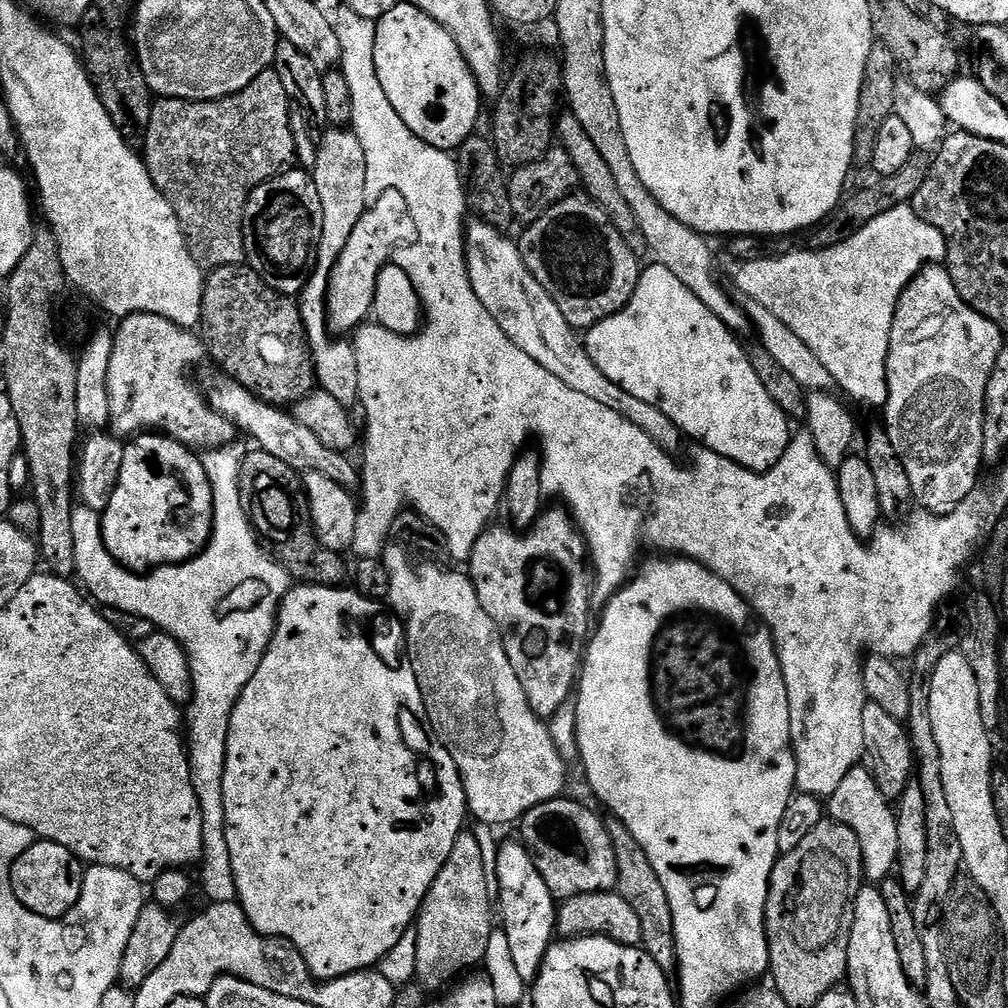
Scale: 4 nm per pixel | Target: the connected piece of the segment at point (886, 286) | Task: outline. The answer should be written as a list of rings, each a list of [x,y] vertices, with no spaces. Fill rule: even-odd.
[[[900,204],[894,210],[886,210],[881,216],[874,218],[874,222],[862,226],[862,230],[853,232],[851,236],[845,236],[842,242],[838,242],[838,246],[807,251],[800,252],[800,250],[794,250],[782,258],[770,258],[762,262],[740,264],[736,272],[735,291],[754,298],[754,302],[762,302],[762,306],[766,306],[766,310],[770,310],[770,314],[778,314],[778,318],[782,318],[782,322],[786,322],[786,326],[790,326],[790,330],[794,330],[794,334],[798,334],[798,338],[802,338],[802,342],[806,342],[806,346],[810,346],[810,350],[814,350],[814,354],[818,354],[822,366],[826,366],[826,370],[830,370],[835,387],[845,397],[853,396],[854,399],[861,400],[864,404],[877,404],[877,406],[887,404],[888,351],[890,350],[890,330],[894,326],[896,307],[900,301],[901,294],[906,290],[906,286],[918,275],[921,268],[930,264],[939,264],[947,261],[948,247],[946,246],[946,238],[937,228],[930,226],[928,220],[918,218],[918,214],[911,206]]]

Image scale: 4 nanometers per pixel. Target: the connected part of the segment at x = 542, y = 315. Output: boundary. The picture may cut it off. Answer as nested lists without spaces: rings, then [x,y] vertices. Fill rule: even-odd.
[[[469,219],[466,224],[464,257],[474,294],[478,294],[482,306],[490,310],[490,318],[494,318],[494,322],[502,326],[506,338],[510,338],[510,342],[514,342],[518,350],[530,354],[530,358],[534,358],[538,366],[550,370],[554,378],[562,378],[562,382],[566,382],[570,390],[578,390],[578,394],[586,394],[589,398],[602,402],[602,406],[617,411],[624,418],[630,418],[630,422],[646,430],[646,434],[650,434],[650,438],[654,438],[654,442],[658,442],[665,452],[679,453],[679,448],[686,444],[686,437],[680,427],[670,422],[670,418],[666,418],[666,414],[662,414],[658,406],[650,406],[650,402],[634,398],[634,394],[629,394],[627,390],[622,390],[622,386],[610,382],[610,378],[606,378],[606,374],[602,374],[602,370],[594,366],[594,358],[590,358],[590,354],[584,349],[584,341],[577,329],[572,328],[566,318],[562,318],[558,302],[554,302],[554,298],[546,294],[542,282],[538,282],[534,274],[530,274],[517,241],[507,240],[504,236],[507,235],[502,234],[501,229],[490,226],[484,220]]]

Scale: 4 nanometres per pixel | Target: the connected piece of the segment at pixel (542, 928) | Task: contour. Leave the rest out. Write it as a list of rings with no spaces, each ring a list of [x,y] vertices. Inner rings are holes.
[[[519,839],[508,840],[496,852],[494,864],[494,888],[498,893],[498,920],[502,931],[510,941],[510,954],[518,975],[526,982],[535,981],[540,975],[540,967],[557,935],[556,916],[558,901],[546,886],[538,866],[534,866],[534,856]]]

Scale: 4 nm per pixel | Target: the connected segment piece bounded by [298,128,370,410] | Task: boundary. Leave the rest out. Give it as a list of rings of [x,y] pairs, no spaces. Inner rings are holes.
[[[332,128],[321,136],[324,137],[318,140],[316,165],[310,171],[318,186],[318,198],[322,198],[322,238],[316,247],[312,273],[300,292],[298,303],[316,367],[317,385],[323,391],[334,394],[344,408],[352,410],[360,402],[358,358],[354,358],[351,339],[334,338],[328,327],[328,283],[342,250],[346,250],[346,242],[350,242],[350,234],[354,234],[354,226],[358,226],[365,208],[370,204],[366,194],[366,154],[362,154],[362,142],[358,142],[356,133],[348,128]]]

